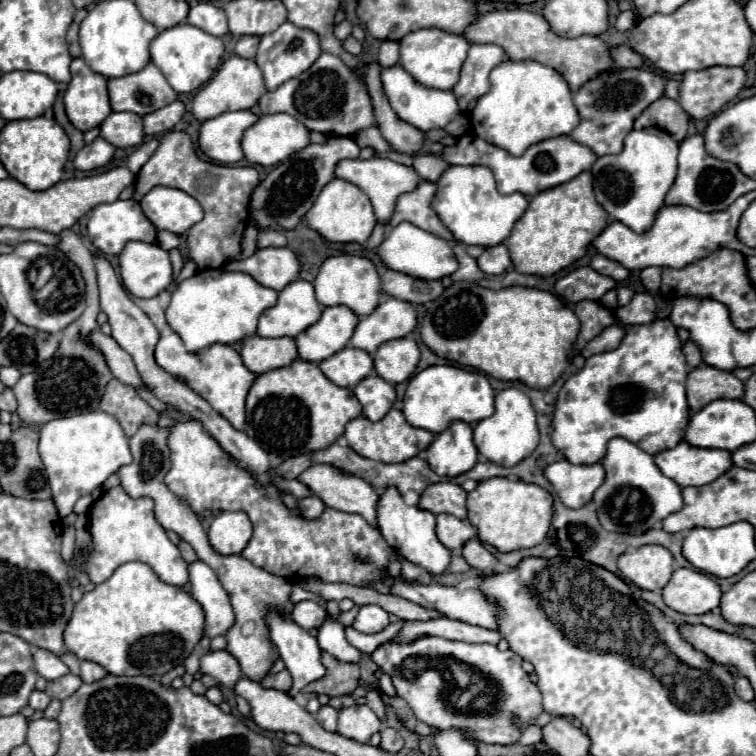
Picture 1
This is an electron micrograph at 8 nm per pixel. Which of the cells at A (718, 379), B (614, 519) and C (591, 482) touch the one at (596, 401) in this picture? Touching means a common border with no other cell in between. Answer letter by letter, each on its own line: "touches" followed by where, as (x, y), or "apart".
A: touches (686, 394)
B: touches (627, 440)
C: touches (578, 464)

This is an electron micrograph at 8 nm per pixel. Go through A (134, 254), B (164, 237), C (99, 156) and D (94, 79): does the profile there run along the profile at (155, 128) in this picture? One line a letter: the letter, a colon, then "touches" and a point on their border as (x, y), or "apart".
A: apart
B: apart
C: apart
D: apart

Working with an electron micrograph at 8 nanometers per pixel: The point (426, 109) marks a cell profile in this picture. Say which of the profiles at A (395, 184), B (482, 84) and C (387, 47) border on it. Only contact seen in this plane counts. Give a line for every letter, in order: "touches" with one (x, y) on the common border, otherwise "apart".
A: apart
B: touches (457, 101)
C: touches (390, 66)

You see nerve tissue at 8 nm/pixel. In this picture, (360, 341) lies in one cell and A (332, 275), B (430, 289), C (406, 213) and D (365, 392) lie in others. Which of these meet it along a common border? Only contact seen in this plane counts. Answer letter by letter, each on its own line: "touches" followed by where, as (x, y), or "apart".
A: touches (373, 310)
B: touches (401, 299)
C: apart
D: apart

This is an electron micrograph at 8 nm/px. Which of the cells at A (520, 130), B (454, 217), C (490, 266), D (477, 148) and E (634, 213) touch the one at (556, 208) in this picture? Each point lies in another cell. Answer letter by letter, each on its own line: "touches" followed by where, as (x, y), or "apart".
A: apart
B: touches (517, 220)
C: touches (509, 254)
D: touches (560, 184)
E: touches (595, 196)

